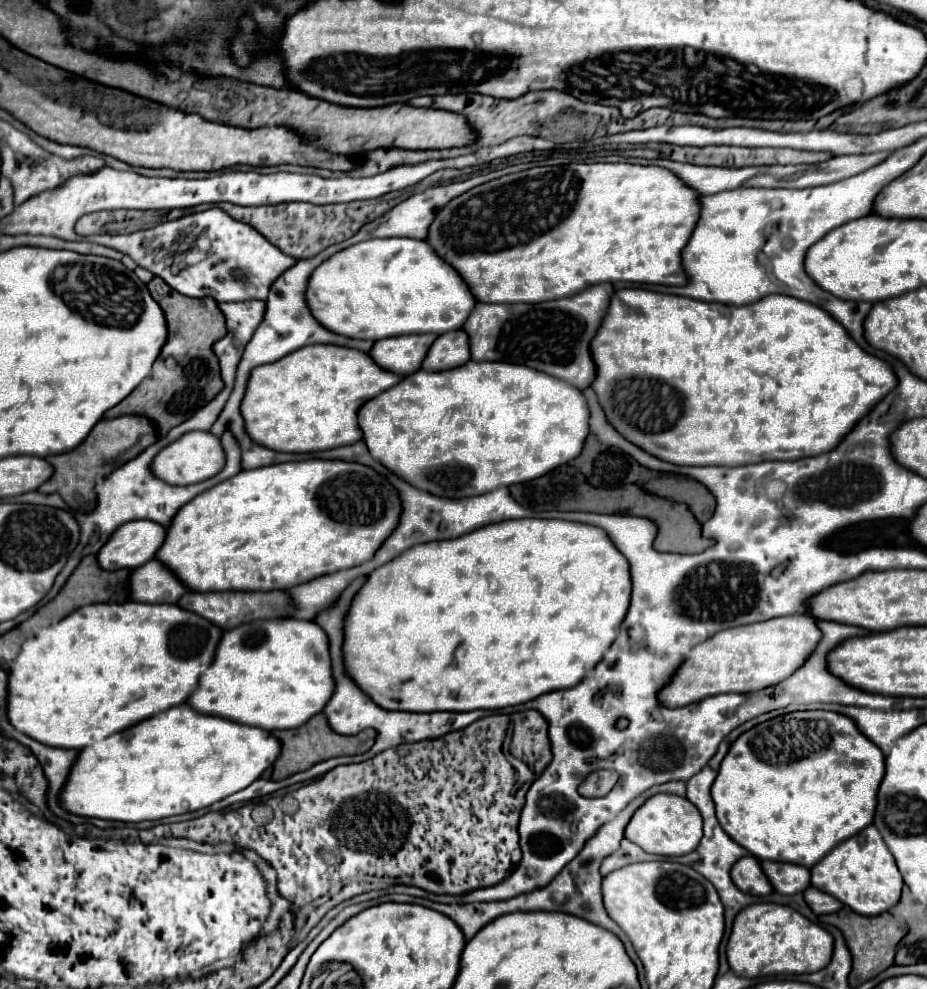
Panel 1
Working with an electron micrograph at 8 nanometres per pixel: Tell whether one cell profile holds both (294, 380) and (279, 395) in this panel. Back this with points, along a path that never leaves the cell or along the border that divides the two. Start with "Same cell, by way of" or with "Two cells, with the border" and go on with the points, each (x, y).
Same cell, by way of (275, 393)

